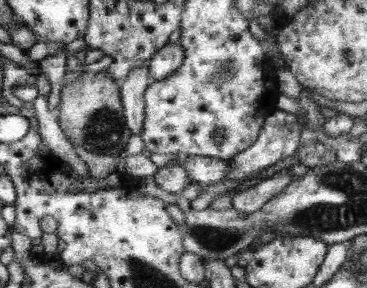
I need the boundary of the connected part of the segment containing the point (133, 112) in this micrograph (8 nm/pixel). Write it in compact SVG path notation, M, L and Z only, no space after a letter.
M134 69L123 80L118 81L121 102L124 110L124 123L134 135L142 131L145 120L145 91L155 79L149 70Z

